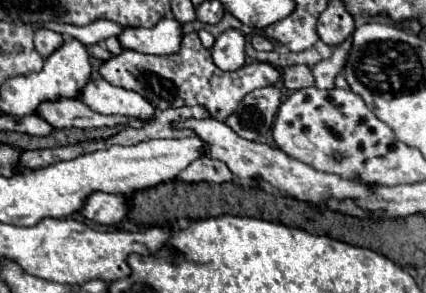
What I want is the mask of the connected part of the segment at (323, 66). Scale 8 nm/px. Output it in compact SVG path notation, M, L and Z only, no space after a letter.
M347 39L345 43L341 43L335 53L331 55L331 59L323 59L313 67L313 75L315 75L315 87L317 89L331 89L335 77L343 71L343 65L347 61L347 53L349 53L349 45L351 39Z

